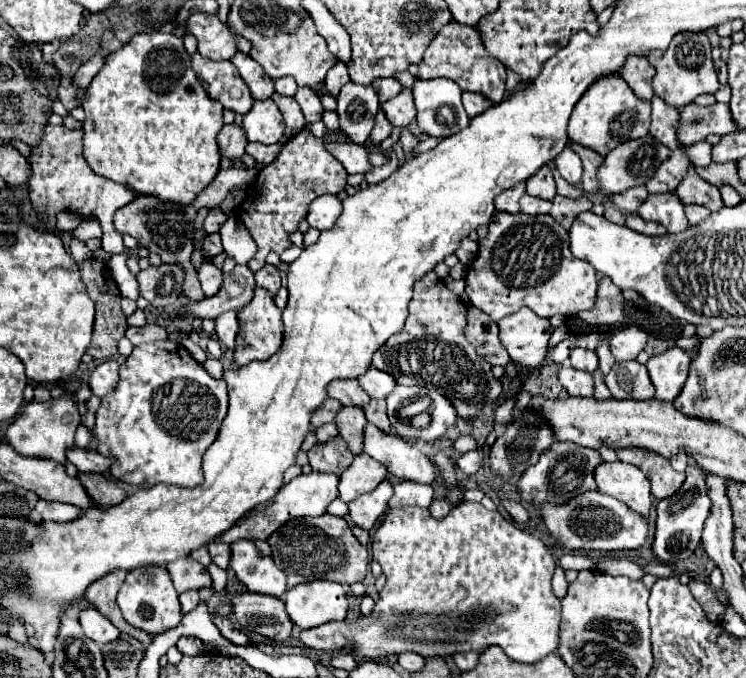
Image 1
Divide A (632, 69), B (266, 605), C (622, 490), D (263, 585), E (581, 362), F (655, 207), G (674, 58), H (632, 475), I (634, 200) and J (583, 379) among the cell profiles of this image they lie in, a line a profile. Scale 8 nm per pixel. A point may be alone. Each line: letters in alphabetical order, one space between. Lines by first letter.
A
B
C H
D
E
F
G
I
J

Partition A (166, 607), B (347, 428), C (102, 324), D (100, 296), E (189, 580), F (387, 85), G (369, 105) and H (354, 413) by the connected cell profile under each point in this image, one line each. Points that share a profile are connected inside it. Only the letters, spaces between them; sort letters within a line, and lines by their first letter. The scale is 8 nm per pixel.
A
B H
C D
E
F
G

